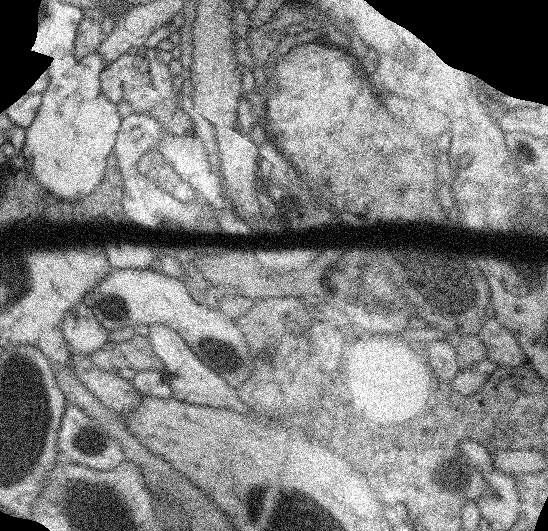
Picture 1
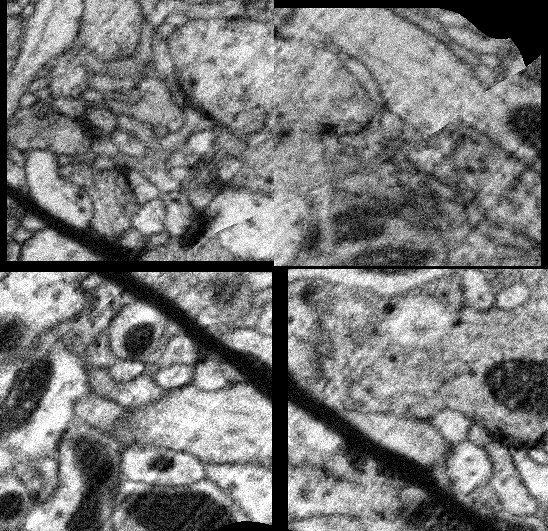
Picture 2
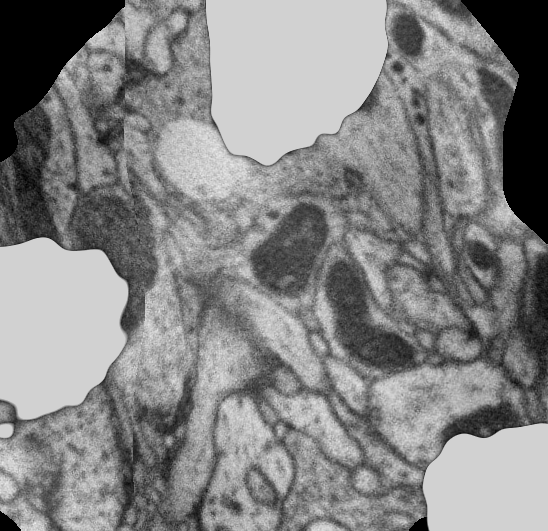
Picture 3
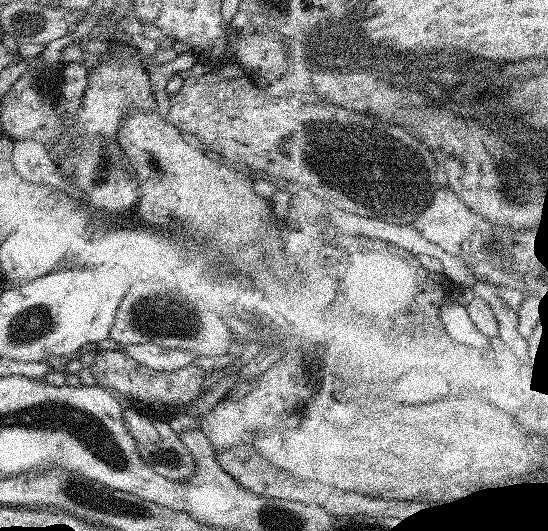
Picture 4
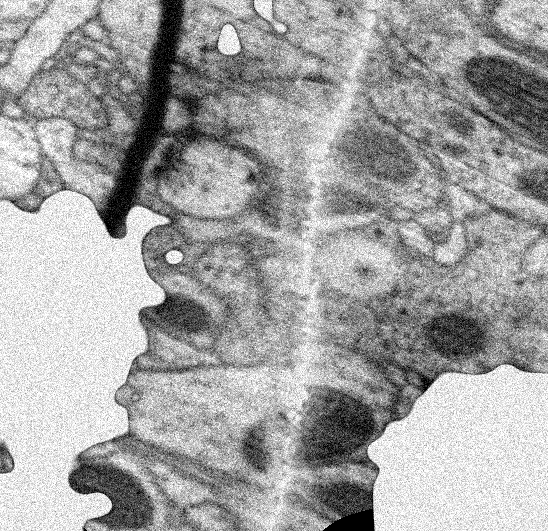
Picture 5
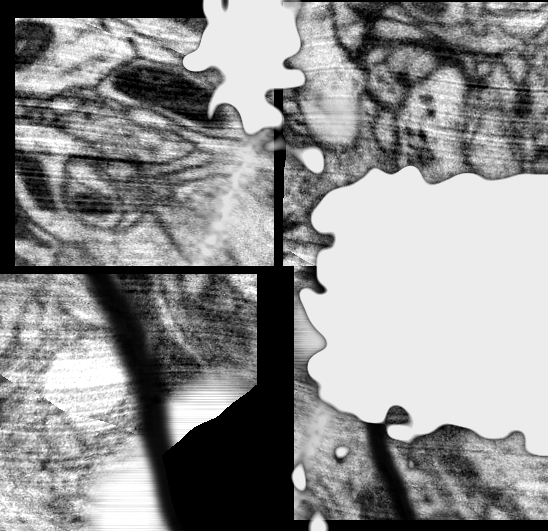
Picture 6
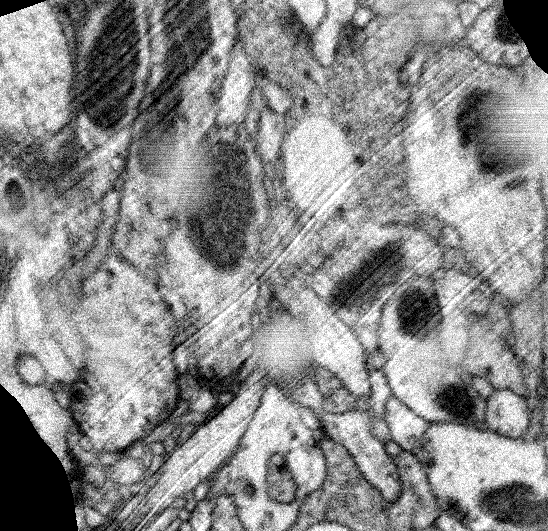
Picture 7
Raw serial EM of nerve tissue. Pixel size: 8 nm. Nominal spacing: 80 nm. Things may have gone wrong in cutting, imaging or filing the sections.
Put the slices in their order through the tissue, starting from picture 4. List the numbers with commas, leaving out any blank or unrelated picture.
4, 6, 3, 7, 1, 5, 2

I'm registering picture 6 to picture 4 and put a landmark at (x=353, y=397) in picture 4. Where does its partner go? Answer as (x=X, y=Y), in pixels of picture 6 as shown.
(x=3, y=484)

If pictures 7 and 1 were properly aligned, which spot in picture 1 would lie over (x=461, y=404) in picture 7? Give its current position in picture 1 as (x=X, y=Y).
(x=116, y=306)

